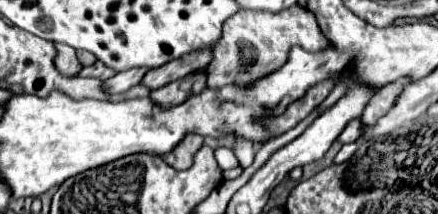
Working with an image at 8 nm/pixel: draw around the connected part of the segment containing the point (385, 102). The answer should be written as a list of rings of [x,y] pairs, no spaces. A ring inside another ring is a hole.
[[[396,81],[392,85],[386,85],[382,91],[378,91],[376,95],[370,97],[370,101],[366,103],[364,107],[364,113],[362,113],[362,121],[364,121],[364,127],[372,127],[378,117],[382,117],[396,101],[398,93],[402,91],[402,87],[406,85],[408,81]]]

